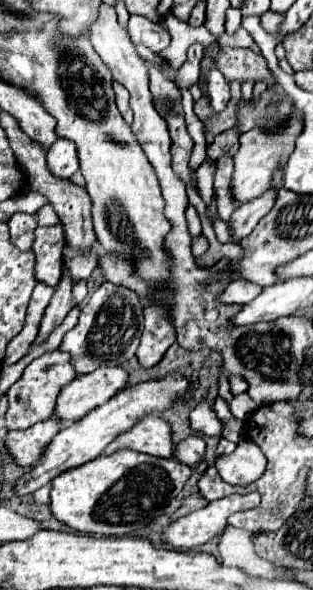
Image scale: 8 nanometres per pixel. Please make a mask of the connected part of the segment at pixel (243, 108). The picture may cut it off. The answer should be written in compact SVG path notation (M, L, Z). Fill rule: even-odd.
M230 81L230 101L228 101L228 105L226 105L224 111L216 113L216 111L210 107L208 97L202 95L202 99L194 103L194 113L196 113L196 117L204 123L206 143L212 145L212 141L214 141L216 135L220 135L220 133L224 133L224 131L228 131L228 129L232 129L232 127L238 127L238 133L246 133L246 131L250 131L250 129L254 129L254 127L258 127L258 129L262 129L262 131L266 131L266 133L278 131L278 129L284 127L286 121L292 117L292 113L294 113L294 101L292 101L292 97L282 95L282 91L278 91L278 89L274 89L274 87L268 87L266 91L262 91L258 99L250 97L248 101L244 101L244 99L242 99L242 93L240 93L240 81Z

